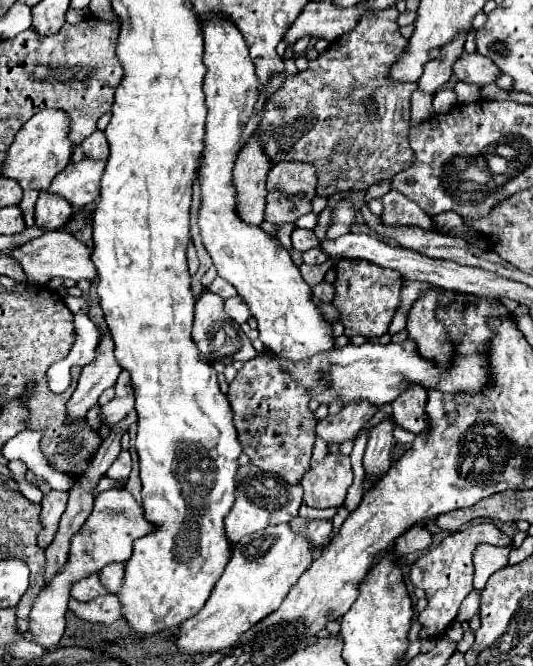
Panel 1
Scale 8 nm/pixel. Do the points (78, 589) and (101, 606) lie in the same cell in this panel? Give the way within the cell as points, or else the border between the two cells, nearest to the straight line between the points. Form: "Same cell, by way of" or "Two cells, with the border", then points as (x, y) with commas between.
Two cells, with the border (71, 598), (76, 599), (76, 601), (88, 602), (92, 601), (92, 599), (96, 599), (96, 597), (107, 595), (108, 593)

